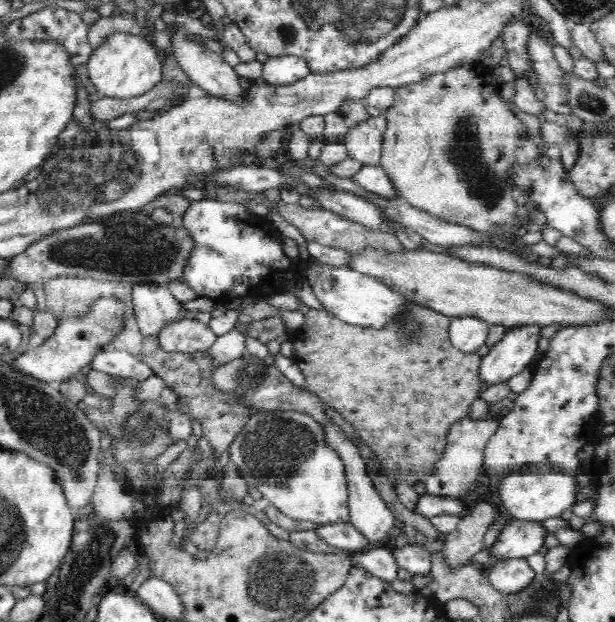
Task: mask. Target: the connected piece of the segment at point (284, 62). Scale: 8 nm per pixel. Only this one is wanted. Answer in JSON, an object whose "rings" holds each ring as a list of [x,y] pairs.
{"rings":[[[297,56],[269,57],[263,63],[262,76],[273,86],[288,86],[310,74],[308,63]]]}

